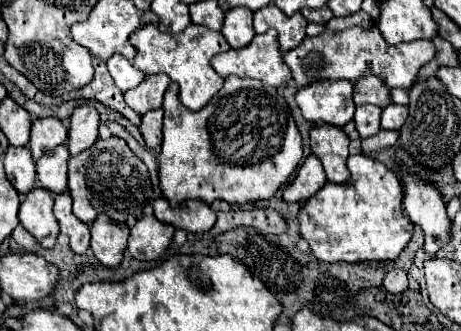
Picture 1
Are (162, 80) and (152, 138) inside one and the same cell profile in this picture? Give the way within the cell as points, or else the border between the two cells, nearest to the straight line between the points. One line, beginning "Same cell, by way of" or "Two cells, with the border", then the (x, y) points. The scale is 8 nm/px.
Two cells, with the border (142, 116), (145, 115), (145, 113), (148, 113), (149, 111), (162, 108)

